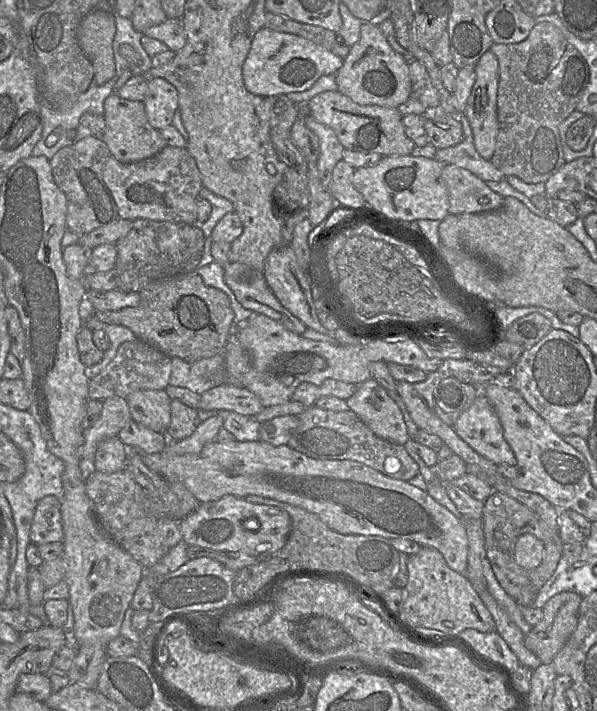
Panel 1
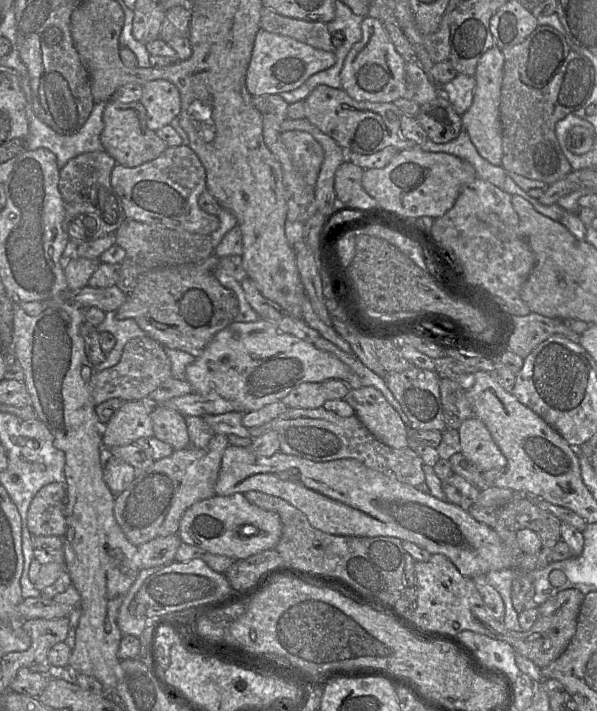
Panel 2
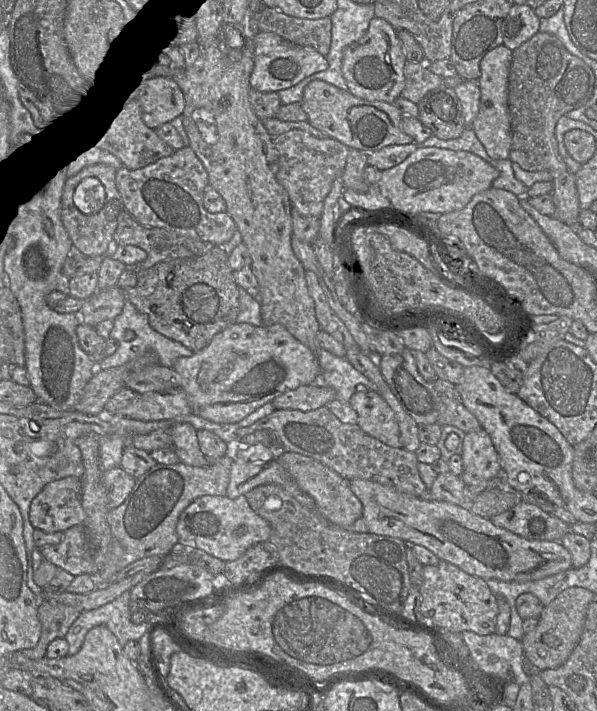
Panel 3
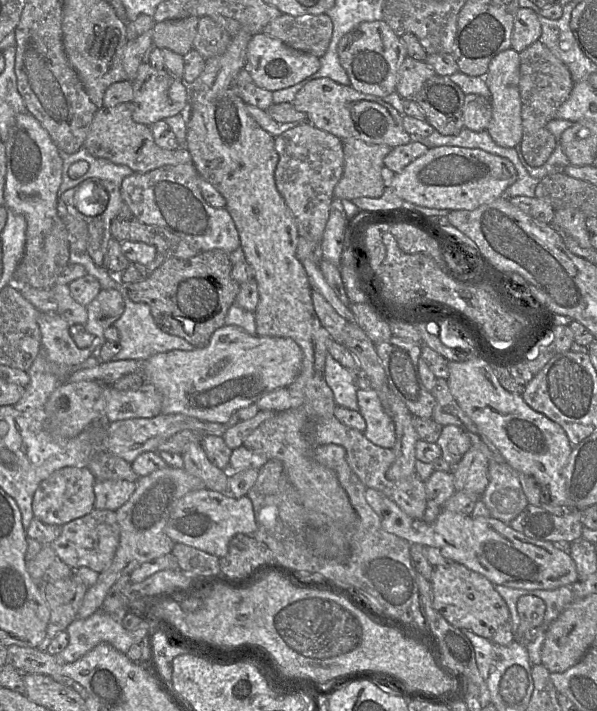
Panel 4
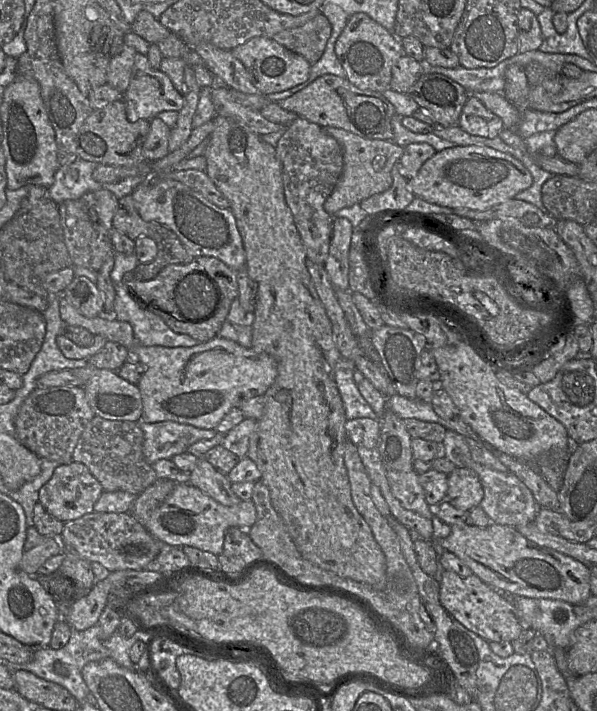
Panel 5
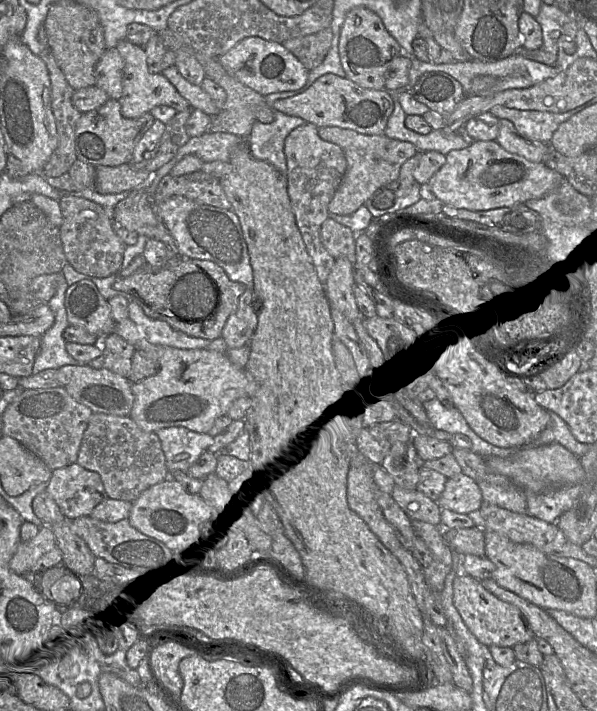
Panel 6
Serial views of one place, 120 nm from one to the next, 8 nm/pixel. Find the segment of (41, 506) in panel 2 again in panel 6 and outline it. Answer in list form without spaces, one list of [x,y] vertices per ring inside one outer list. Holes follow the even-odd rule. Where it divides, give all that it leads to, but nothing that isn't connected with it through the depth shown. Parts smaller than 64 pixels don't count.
[[[77,462],[52,470],[45,491],[68,520],[90,516],[93,509],[108,497],[100,475]]]

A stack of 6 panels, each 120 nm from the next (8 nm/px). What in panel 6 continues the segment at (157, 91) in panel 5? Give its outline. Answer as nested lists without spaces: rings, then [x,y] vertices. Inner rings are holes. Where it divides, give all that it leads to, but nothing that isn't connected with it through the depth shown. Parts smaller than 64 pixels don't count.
[[[123,39],[117,44],[116,49],[124,62],[122,96],[119,99],[121,114],[124,118],[138,118],[160,105],[172,107],[177,112],[182,112],[191,108],[188,101],[179,94],[166,77],[161,73],[153,74],[148,70],[144,48]]]

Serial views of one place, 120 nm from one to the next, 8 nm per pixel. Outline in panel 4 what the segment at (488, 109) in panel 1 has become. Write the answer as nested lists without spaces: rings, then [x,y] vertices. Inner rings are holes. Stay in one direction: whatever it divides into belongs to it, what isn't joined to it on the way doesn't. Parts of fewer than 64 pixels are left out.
[[[512,48],[498,53],[490,61],[488,71],[484,77],[484,80],[491,92],[490,102],[492,108],[491,121],[487,131],[493,141],[501,147],[513,148],[517,146],[522,139],[523,126],[521,118],[519,79],[519,53]]]

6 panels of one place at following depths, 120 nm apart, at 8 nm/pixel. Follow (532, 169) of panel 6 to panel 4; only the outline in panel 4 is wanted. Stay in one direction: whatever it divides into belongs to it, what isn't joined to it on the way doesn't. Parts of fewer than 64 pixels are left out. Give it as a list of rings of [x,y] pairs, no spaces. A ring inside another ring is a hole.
[[[435,146],[408,164],[401,172],[395,173],[392,186],[404,201],[434,209],[474,210],[479,206],[501,197],[507,187],[517,180],[513,163],[507,158],[491,154],[479,148],[459,146]]]

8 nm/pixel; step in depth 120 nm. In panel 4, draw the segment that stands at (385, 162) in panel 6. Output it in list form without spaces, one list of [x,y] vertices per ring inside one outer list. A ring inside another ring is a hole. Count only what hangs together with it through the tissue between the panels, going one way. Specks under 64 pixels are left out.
[[[343,139],[344,169],[333,197],[349,201],[361,197],[380,198],[385,188],[381,170],[390,150],[385,144]]]

